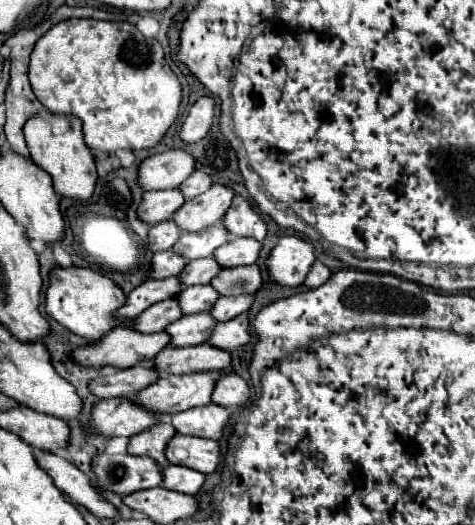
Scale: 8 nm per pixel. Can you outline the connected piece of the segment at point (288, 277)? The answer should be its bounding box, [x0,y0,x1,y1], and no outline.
[266,234,314,286]

